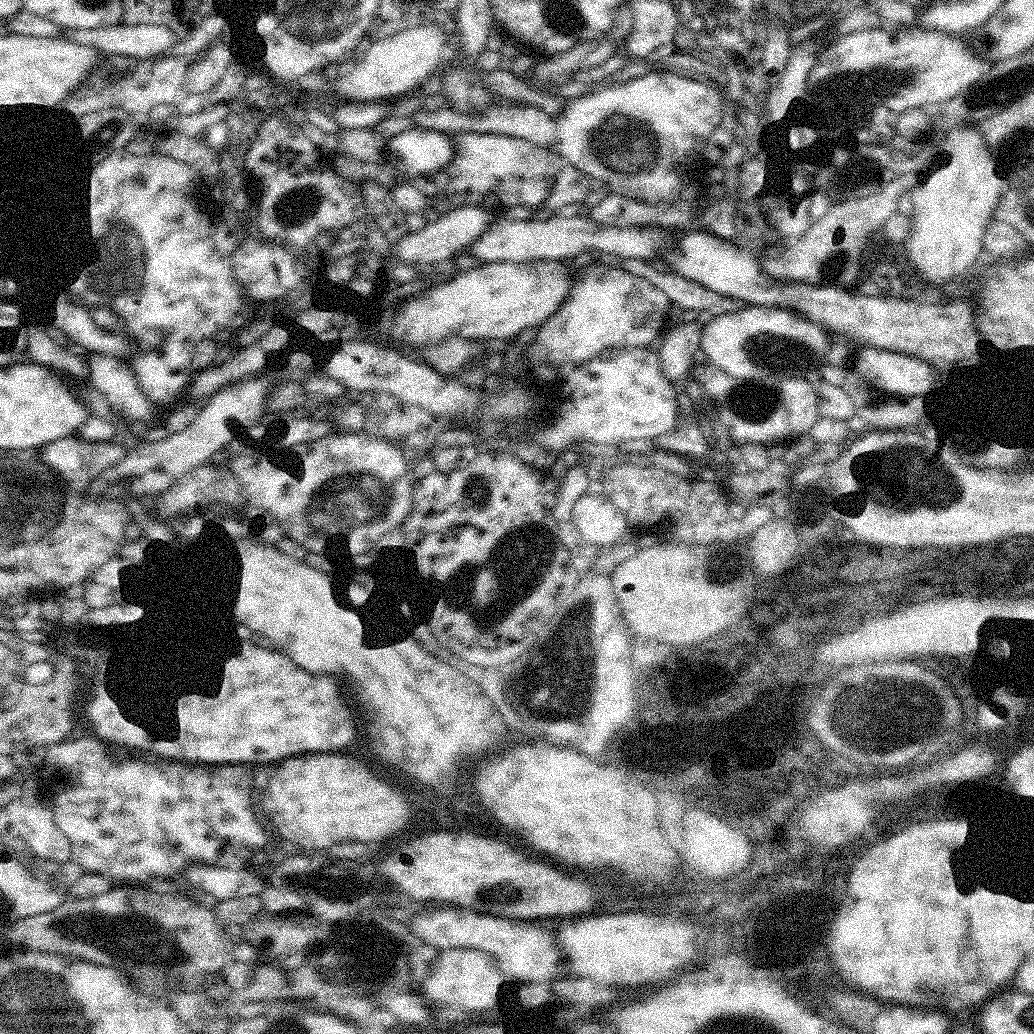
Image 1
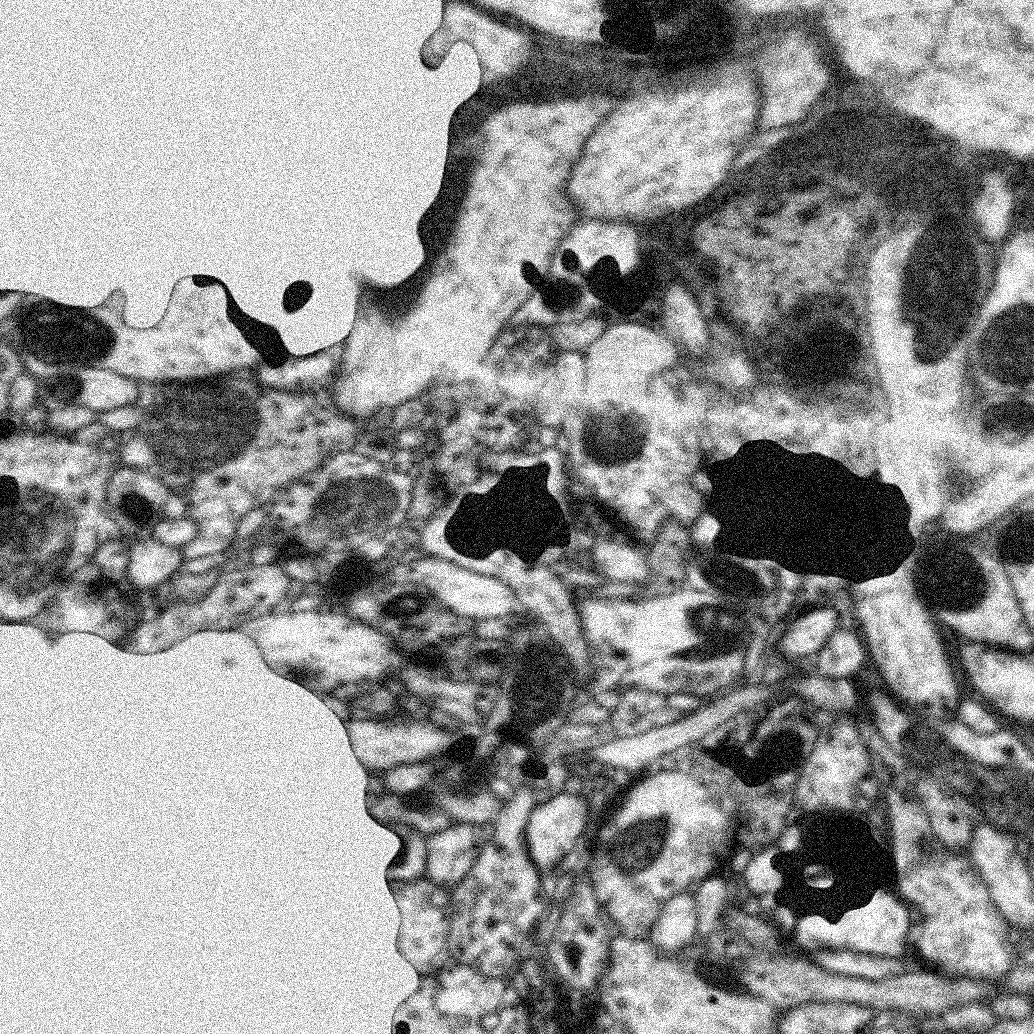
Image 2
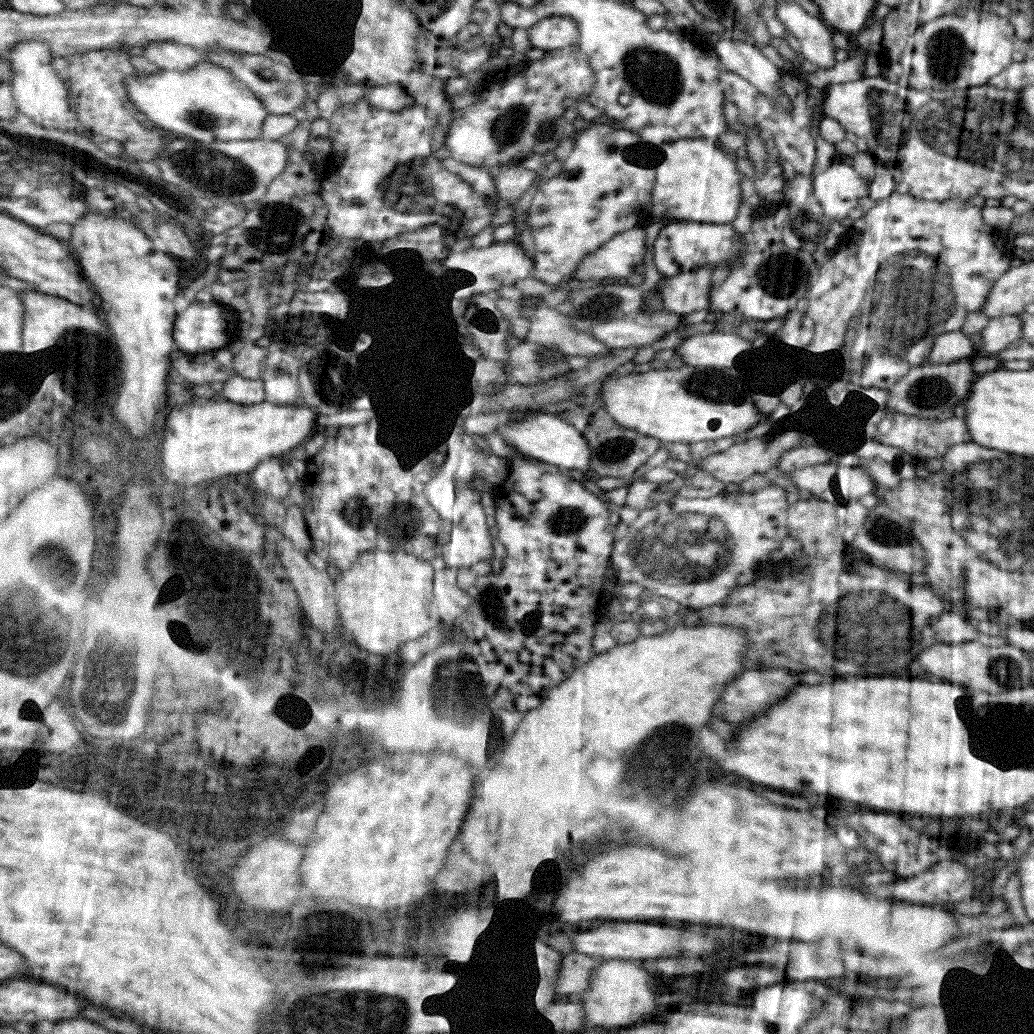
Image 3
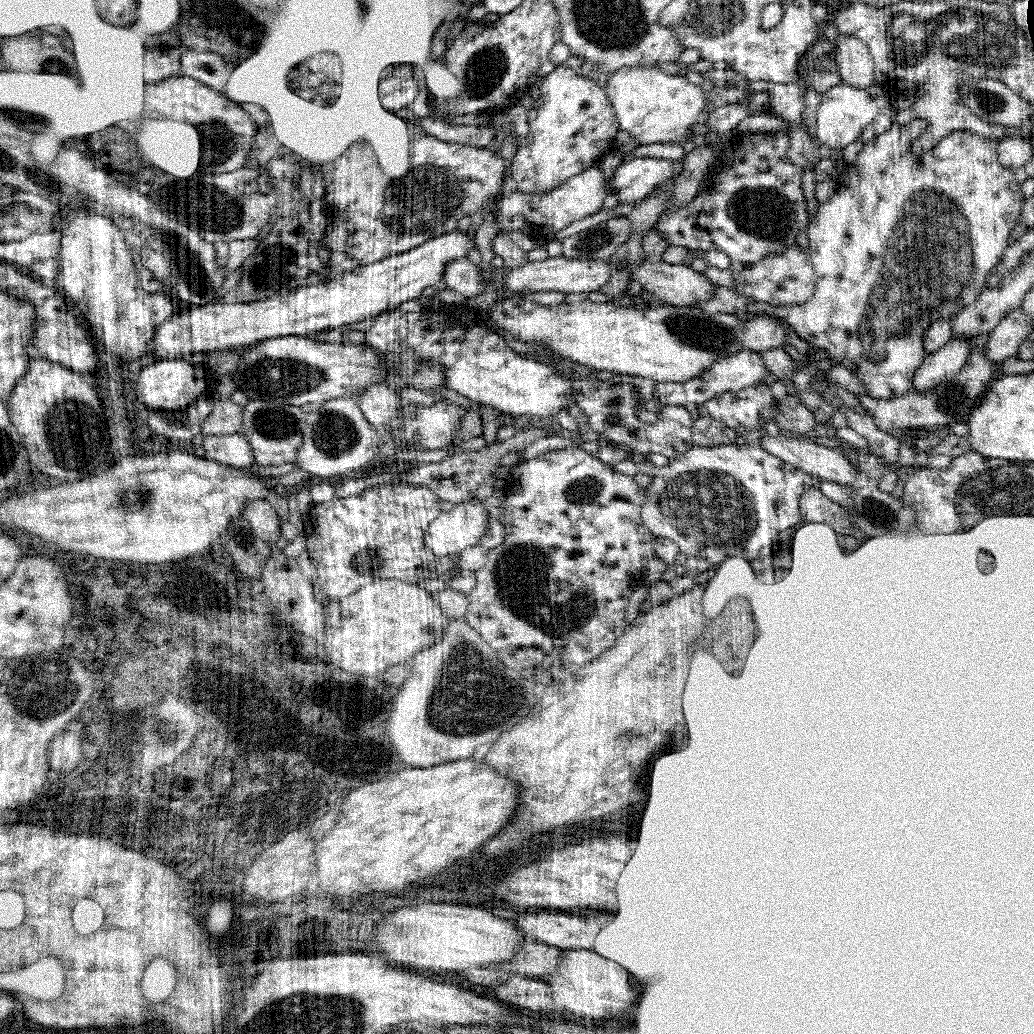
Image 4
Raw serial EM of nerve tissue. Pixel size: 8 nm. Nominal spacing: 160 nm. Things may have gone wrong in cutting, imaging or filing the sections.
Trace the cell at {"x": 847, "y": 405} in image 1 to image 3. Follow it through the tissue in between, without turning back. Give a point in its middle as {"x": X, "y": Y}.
{"x": 248, "y": 366}

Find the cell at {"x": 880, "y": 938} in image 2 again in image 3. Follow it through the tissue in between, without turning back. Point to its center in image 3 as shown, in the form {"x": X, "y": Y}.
{"x": 209, "y": 107}

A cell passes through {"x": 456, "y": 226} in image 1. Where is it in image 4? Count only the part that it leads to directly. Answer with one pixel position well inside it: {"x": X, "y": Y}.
{"x": 679, "y": 285}

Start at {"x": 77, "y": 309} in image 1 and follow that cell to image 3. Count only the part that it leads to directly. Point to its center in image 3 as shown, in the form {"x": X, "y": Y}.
{"x": 1017, "y": 287}

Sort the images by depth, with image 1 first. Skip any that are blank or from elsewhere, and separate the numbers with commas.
1, 4, 3, 2

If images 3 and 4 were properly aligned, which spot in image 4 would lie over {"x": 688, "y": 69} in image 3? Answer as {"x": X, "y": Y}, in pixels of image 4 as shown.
{"x": 651, "y": 10}

